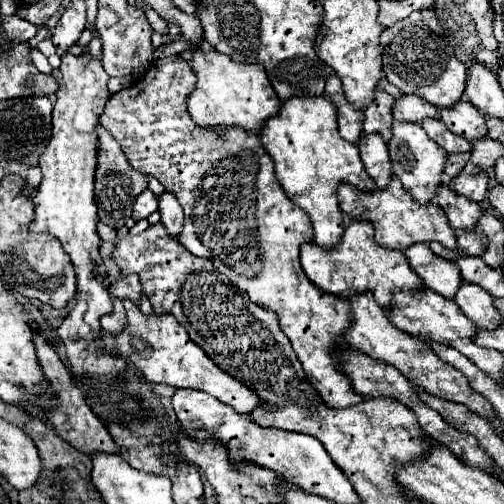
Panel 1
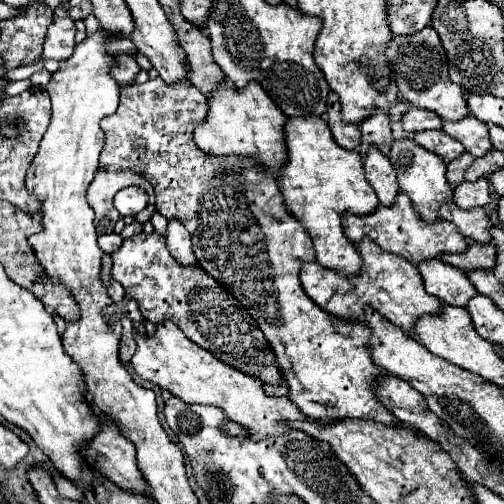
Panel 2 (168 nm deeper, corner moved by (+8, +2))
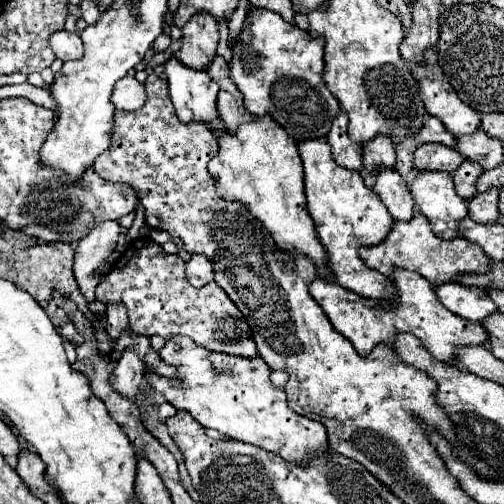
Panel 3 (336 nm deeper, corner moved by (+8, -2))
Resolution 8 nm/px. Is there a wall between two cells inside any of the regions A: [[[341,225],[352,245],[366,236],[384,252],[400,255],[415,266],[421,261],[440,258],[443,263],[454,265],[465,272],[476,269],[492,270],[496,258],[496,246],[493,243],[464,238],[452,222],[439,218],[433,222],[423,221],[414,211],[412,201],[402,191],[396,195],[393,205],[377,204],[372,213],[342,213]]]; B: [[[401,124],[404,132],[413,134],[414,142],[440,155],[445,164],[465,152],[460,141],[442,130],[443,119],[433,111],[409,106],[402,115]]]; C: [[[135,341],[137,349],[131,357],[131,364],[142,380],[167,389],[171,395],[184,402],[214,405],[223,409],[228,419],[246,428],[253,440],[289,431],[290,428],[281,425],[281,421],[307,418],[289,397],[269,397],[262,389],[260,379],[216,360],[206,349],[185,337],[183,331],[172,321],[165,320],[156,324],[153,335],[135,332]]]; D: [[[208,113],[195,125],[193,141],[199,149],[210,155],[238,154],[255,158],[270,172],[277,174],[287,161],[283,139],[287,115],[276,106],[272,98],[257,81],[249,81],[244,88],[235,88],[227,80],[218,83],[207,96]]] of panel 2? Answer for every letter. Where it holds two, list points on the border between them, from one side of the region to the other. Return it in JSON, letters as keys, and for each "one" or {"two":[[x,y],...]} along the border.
{"A":{"two":[[468,239],[462,252],[443,252],[439,257]]},"B":{"two":[[441,130],[424,129],[418,130],[413,134]]},"C":"one","D":"one"}

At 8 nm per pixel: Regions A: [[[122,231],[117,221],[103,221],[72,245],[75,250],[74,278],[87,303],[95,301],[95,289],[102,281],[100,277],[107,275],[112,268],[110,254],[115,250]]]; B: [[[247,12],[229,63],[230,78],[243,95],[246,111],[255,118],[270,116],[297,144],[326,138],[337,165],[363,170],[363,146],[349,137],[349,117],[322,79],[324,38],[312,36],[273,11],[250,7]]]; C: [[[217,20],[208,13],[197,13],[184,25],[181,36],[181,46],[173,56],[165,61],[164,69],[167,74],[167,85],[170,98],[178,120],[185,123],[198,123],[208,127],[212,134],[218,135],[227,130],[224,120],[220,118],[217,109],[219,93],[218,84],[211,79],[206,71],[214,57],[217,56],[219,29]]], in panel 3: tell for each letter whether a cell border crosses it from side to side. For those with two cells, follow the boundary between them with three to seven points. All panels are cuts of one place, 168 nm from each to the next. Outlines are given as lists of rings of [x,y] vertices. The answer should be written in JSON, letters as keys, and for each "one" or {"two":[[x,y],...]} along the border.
{"A":"one","B":{"two":[[341,110],[331,121],[325,137]]},"C":{"two":[[173,55],[186,66],[195,70],[205,71]]}}

